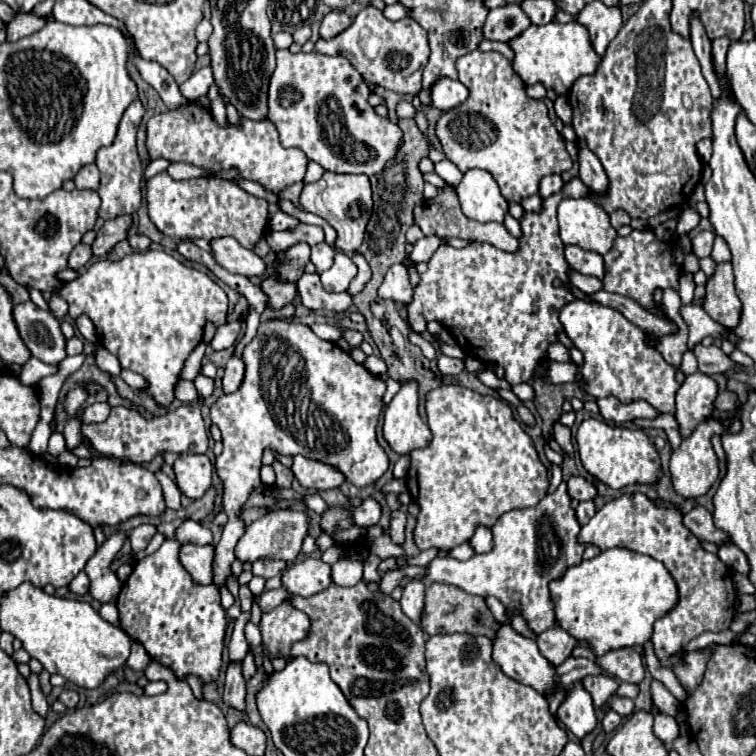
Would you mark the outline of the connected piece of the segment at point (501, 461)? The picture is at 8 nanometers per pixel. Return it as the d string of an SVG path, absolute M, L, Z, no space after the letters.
M440 385L436 389L432 389L428 395L426 395L426 423L432 431L432 443L426 447L426 449L416 449L410 453L410 459L412 459L412 465L408 469L408 475L406 475L406 487L408 487L408 493L412 495L412 499L418 503L420 507L420 513L416 517L416 527L414 529L414 541L416 541L417 547L423 551L426 549L454 549L466 541L472 539L472 533L484 525L484 527L492 527L504 513L512 511L512 509L518 509L518 507L530 507L530 505L536 505L544 495L546 495L546 489L548 489L548 469L540 463L538 459L538 453L534 449L534 443L532 439L526 435L526 431L520 427L520 423L514 419L514 413L512 413L512 407L506 403L506 401L500 401L496 397L490 397L490 395L480 395L476 391L470 391L466 387L460 387L460 385Z

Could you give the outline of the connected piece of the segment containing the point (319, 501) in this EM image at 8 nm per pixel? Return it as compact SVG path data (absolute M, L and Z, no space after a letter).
M314 493L314 495L306 495L306 497L304 497L304 505L306 505L308 509L316 511L316 513L324 513L324 509L328 509L326 501L324 501L318 493Z

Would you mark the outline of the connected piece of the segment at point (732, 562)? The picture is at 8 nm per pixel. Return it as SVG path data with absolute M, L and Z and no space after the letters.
M726 541L724 545L718 545L718 557L720 557L720 561L724 561L730 569L734 569L734 571L738 571L738 573L742 573L742 575L746 575L748 569L750 569L746 555L744 555L736 545L732 545L732 543L728 543L728 541Z

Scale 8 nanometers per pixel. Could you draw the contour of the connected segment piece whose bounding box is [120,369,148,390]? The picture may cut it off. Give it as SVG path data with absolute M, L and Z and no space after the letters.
M125 369L121 371L120 377L130 386L135 389L146 389L148 387L147 381L141 375Z

